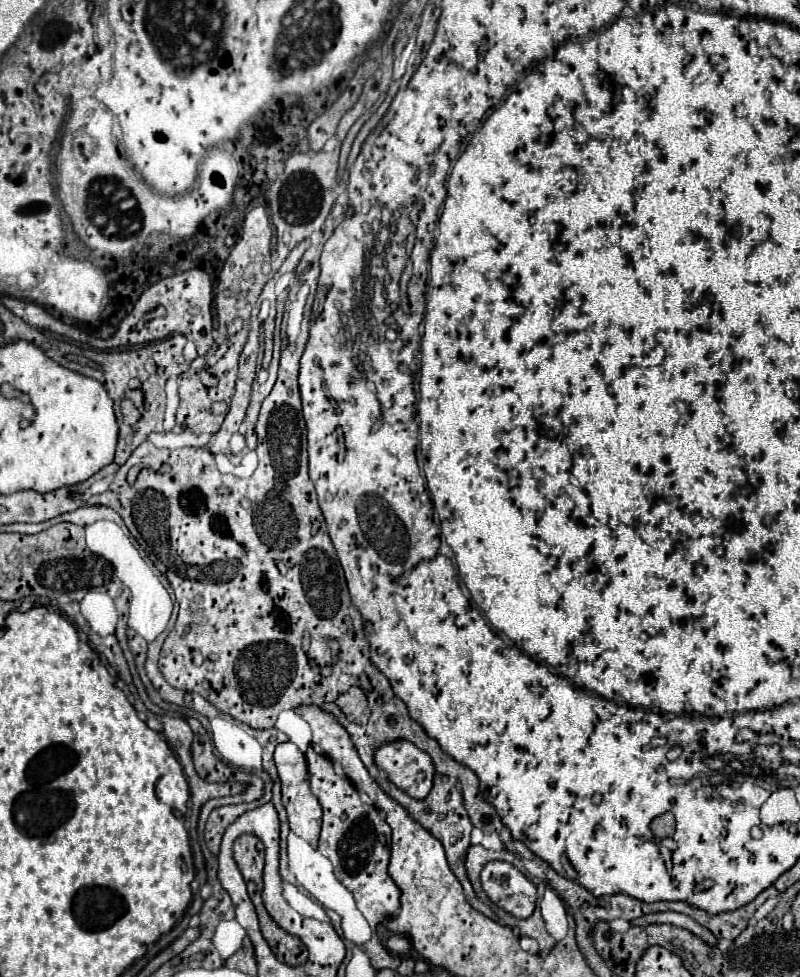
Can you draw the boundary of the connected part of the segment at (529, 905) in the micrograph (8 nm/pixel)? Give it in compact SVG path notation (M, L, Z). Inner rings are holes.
M491 861L481 871L481 885L489 899L517 919L527 919L535 911L535 885L511 863Z

